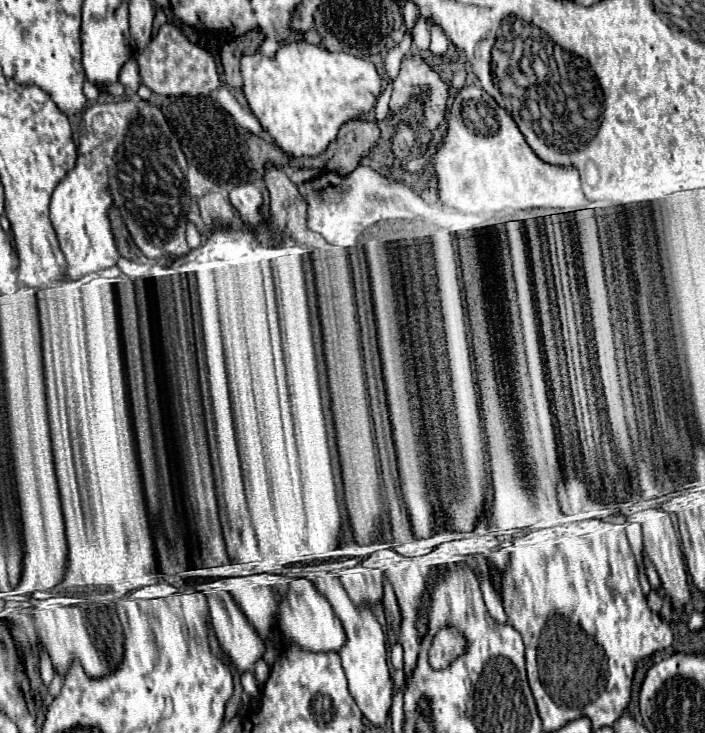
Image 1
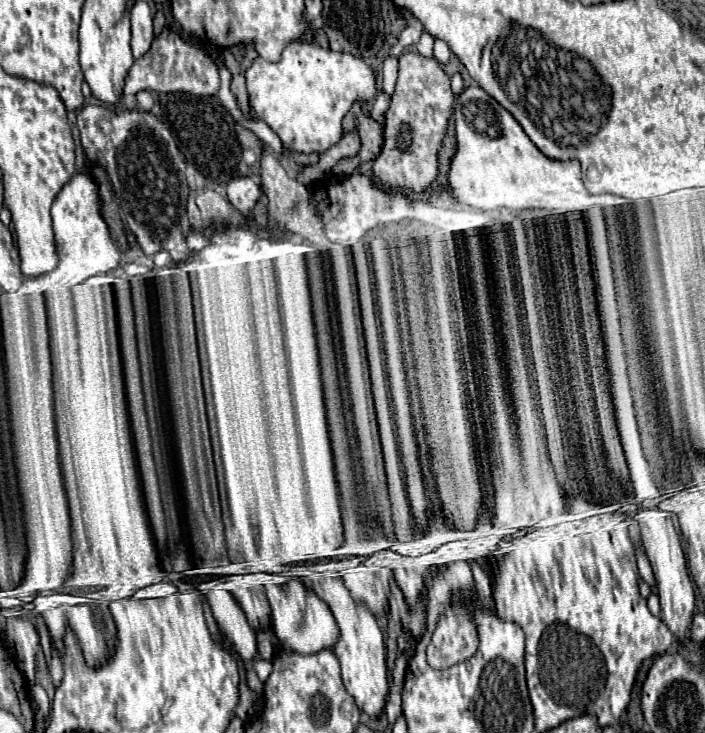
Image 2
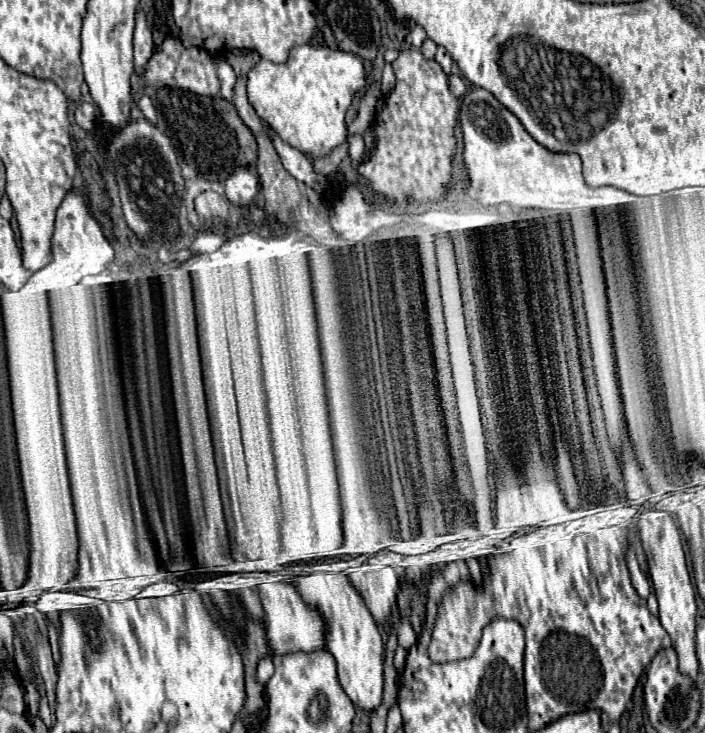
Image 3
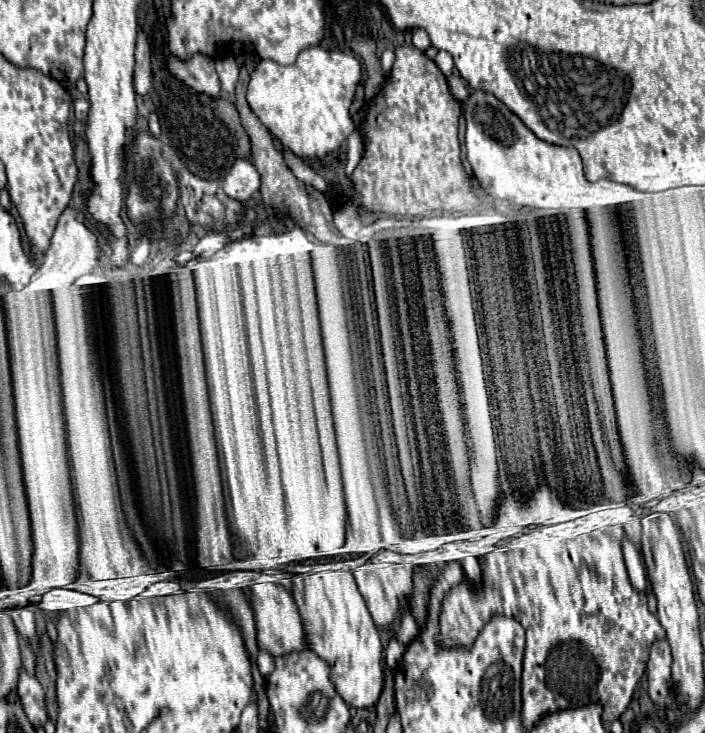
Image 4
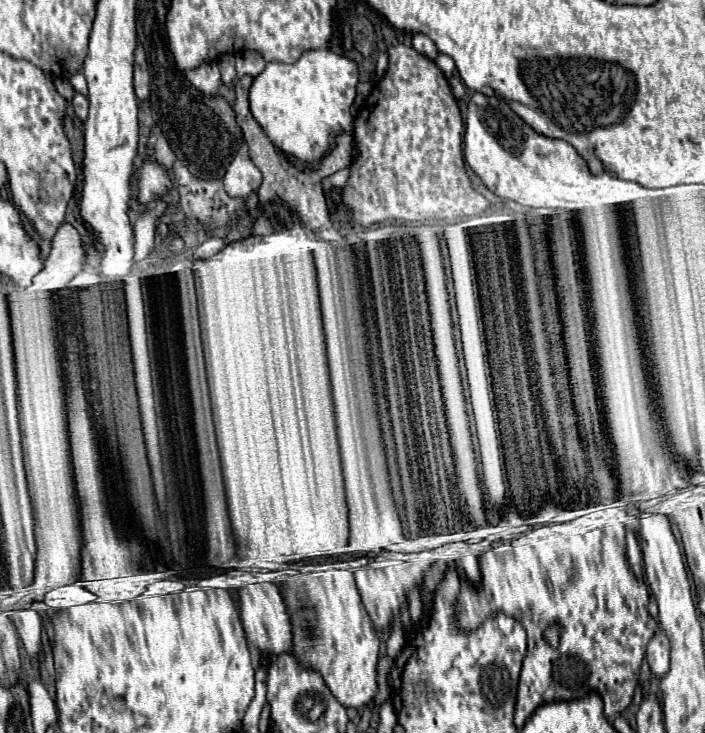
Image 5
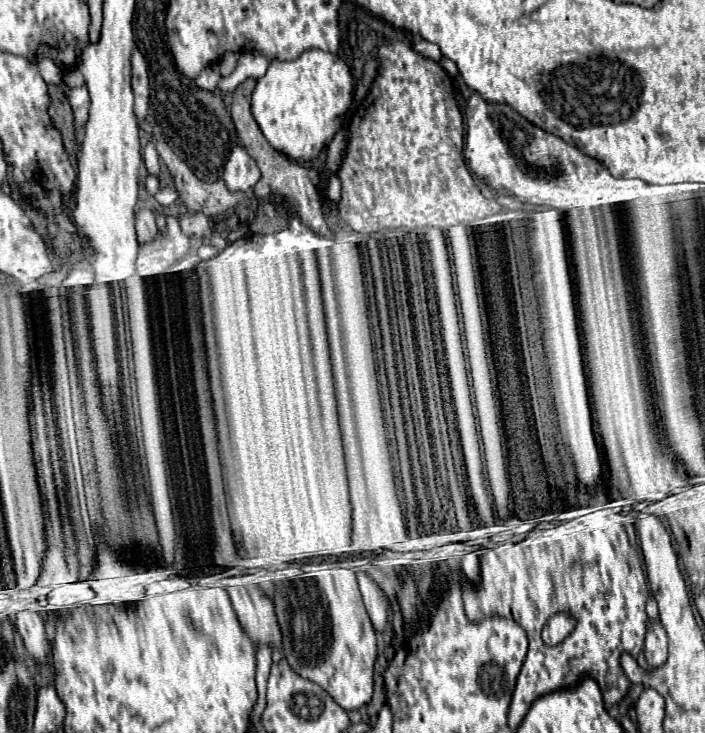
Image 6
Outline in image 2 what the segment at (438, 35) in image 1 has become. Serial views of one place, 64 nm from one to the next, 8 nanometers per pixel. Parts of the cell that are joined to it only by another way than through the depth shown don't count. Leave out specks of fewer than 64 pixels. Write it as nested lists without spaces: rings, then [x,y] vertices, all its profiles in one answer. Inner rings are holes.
[[[436,40],[436,44],[434,44],[434,58],[442,64],[448,64],[448,60],[450,60],[450,48],[442,40]]]

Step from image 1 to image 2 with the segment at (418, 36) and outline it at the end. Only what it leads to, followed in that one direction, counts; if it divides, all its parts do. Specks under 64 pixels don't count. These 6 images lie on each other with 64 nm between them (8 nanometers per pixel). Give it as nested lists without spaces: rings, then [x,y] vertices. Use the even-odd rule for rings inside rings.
[[[424,32],[422,38],[420,38],[420,42],[416,44],[416,50],[418,50],[422,56],[432,58],[432,48],[434,48],[434,38],[432,38],[428,32]]]

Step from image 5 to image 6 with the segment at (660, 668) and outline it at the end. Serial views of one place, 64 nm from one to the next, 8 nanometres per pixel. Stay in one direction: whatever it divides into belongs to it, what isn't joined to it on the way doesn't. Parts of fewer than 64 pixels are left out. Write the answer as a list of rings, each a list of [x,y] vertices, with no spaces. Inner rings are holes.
[[[650,620],[646,630],[644,656],[650,666],[660,666],[666,660],[666,632],[658,620]]]

